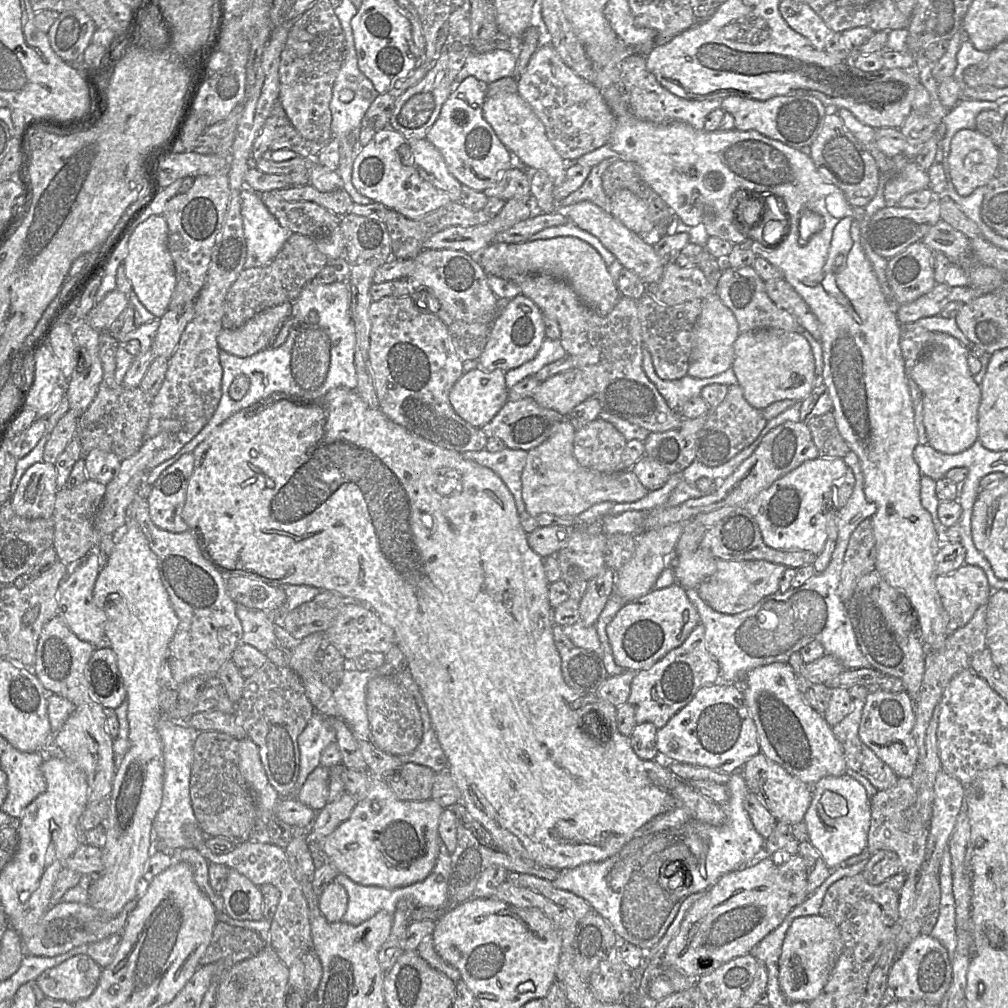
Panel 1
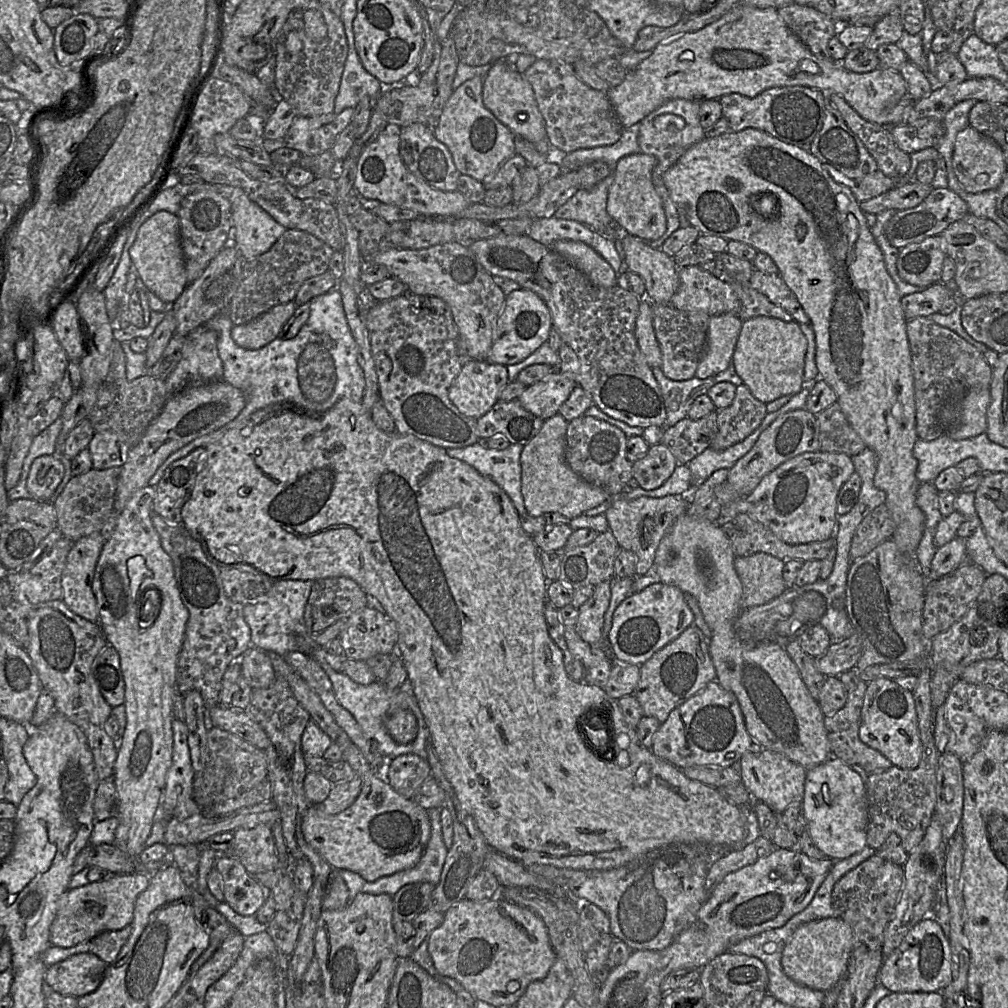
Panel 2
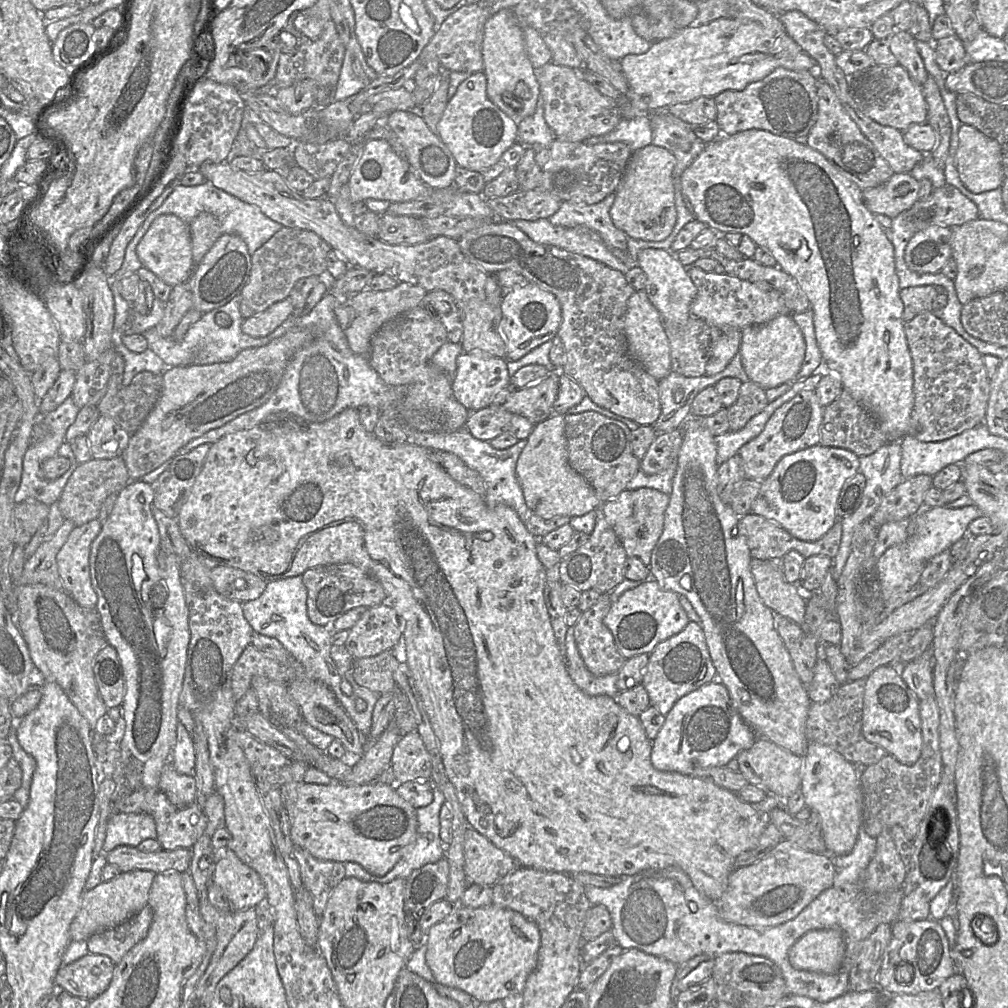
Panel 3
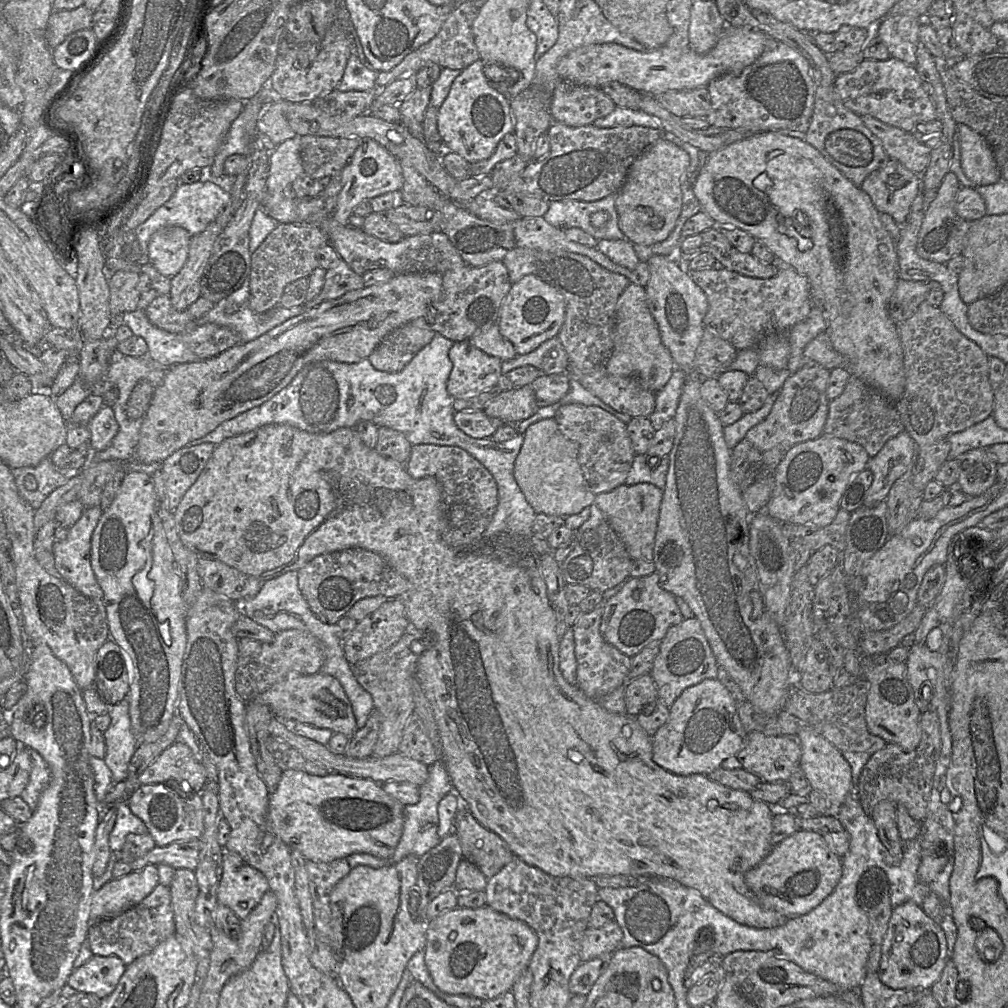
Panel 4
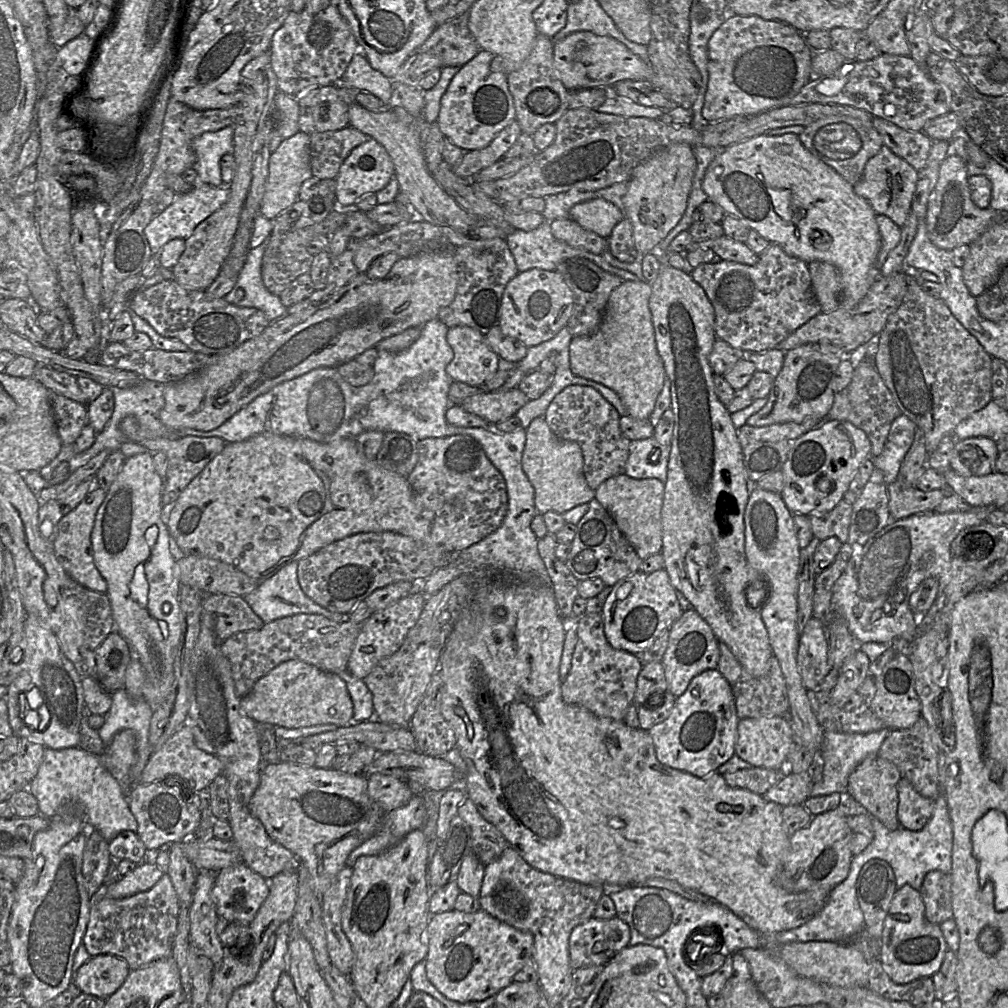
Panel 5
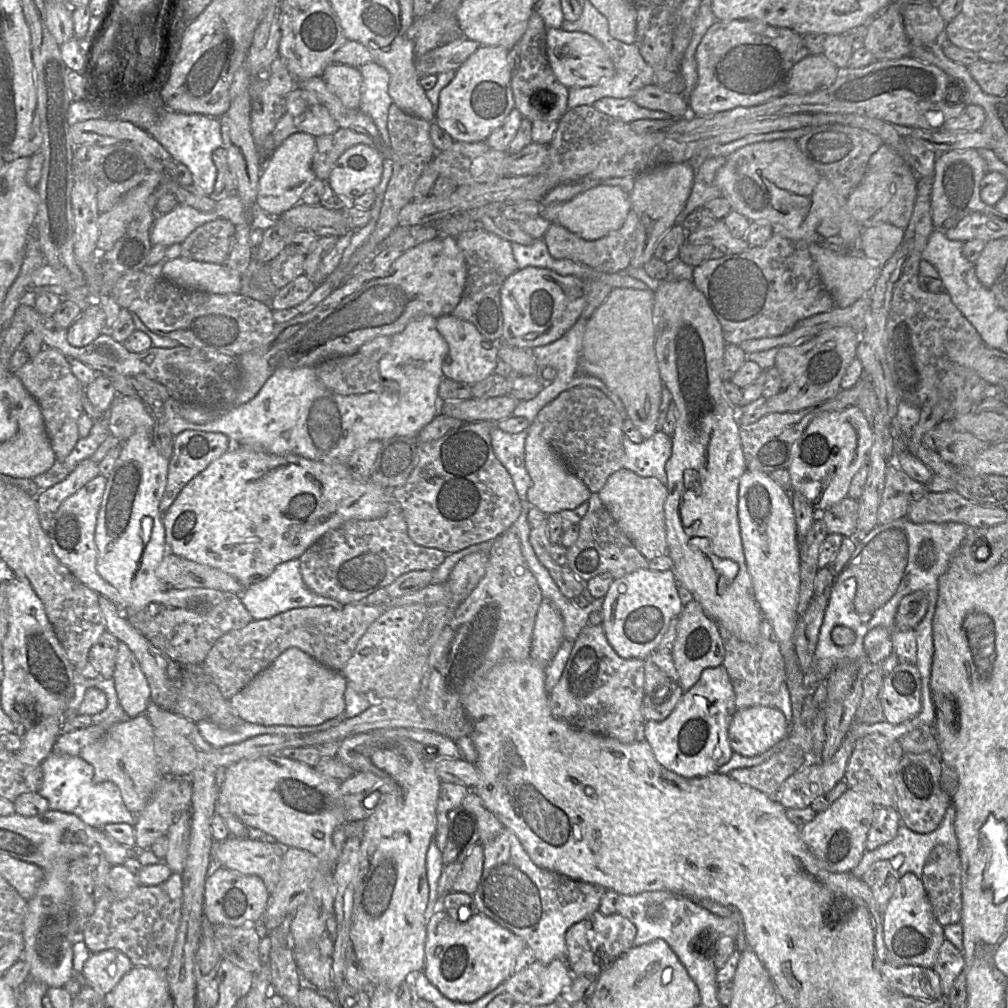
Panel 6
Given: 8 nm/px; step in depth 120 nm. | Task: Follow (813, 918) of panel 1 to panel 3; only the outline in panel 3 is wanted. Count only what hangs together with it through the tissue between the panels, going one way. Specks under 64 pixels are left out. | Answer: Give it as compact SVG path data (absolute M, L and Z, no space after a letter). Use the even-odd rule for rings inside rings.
M814 929L796 940L788 958L796 969L830 974L841 968L845 953L845 938L839 929Z

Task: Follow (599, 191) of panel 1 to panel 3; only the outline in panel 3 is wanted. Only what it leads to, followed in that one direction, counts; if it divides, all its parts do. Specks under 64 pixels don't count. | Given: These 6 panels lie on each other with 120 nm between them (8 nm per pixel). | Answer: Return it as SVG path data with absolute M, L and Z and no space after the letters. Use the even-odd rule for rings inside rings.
M611 193L596 204L562 201L558 211L548 219L555 226L585 226L596 232L608 248L627 250L628 235L615 227L610 216L615 198L616 194Z

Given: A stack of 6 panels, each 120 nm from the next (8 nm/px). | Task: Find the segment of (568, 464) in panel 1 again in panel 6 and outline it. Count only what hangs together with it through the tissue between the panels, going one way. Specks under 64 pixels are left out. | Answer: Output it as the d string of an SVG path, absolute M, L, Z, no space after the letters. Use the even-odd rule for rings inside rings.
M536 420L530 423L527 429L524 464L531 479L527 491L527 502L529 506L536 507L545 515L573 510L587 502L592 494L542 437L541 425Z

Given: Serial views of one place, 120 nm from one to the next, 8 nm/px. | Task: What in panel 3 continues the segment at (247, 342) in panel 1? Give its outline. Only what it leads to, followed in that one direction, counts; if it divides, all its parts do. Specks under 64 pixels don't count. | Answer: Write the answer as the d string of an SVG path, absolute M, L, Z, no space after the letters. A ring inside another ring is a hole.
M288 299L269 306L266 310L244 319L242 332L252 337L264 337L273 332L292 313L294 307Z

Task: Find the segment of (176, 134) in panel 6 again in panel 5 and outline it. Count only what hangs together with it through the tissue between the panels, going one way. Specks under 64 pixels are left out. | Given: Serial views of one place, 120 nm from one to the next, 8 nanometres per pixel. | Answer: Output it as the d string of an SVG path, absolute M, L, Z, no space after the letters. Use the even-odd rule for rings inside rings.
M233 126L218 131L205 132L192 141L196 154L193 169L197 172L198 182L210 186L227 186L221 178L220 160L225 154L233 152Z

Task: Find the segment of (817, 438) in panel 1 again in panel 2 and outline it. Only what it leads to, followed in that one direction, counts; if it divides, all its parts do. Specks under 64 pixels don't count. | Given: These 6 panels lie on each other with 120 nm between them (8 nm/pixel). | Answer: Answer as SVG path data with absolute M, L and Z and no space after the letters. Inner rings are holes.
M838 402L815 416L819 428L820 451L844 453L852 457L867 448L846 419Z

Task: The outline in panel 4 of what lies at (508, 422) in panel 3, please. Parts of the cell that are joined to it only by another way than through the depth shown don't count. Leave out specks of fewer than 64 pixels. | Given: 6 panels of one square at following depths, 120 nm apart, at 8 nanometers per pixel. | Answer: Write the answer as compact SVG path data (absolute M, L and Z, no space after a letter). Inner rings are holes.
M483 410L456 411L453 419L461 431L473 438L490 438L504 424L500 419L487 416Z

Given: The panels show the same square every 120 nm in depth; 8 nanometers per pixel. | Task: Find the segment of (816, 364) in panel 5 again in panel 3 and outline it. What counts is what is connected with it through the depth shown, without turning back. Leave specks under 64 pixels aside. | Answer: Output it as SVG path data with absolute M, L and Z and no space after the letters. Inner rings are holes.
M803 390L779 407L770 417L763 431L742 446L738 452L742 458L745 479L764 481L784 456L818 445L824 408L815 390Z

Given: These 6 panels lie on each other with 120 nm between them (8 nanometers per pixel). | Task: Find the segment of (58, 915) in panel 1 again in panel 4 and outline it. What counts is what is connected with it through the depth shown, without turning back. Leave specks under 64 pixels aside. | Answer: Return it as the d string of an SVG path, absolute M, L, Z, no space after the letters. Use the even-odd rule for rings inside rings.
M147 865L141 870L110 880L92 896L91 923L117 916L139 904L158 884L156 865Z

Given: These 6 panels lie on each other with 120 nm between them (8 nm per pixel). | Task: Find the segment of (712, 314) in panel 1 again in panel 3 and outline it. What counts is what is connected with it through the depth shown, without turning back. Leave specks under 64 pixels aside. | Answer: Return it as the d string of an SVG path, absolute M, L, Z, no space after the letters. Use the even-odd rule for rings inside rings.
M736 329L721 331L721 336L715 344L706 364L705 375L707 376L723 371L733 357L739 353L742 331Z

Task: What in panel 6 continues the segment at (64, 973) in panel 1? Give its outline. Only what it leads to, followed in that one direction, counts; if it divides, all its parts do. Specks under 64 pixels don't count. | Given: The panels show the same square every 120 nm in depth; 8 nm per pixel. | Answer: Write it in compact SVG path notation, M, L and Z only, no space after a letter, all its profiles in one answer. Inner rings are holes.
M117 949L91 953L81 973L87 985L103 995L110 994L133 965L130 959Z

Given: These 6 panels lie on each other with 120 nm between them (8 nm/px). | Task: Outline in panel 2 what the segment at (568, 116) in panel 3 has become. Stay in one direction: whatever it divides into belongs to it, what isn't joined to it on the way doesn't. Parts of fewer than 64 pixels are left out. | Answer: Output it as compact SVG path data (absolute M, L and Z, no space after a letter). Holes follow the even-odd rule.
M537 59L523 76L531 84L538 108L545 121L548 142L552 149L570 153L578 149L612 145L621 137L623 126L612 106L607 92L595 90L583 83L571 65L557 60Z

